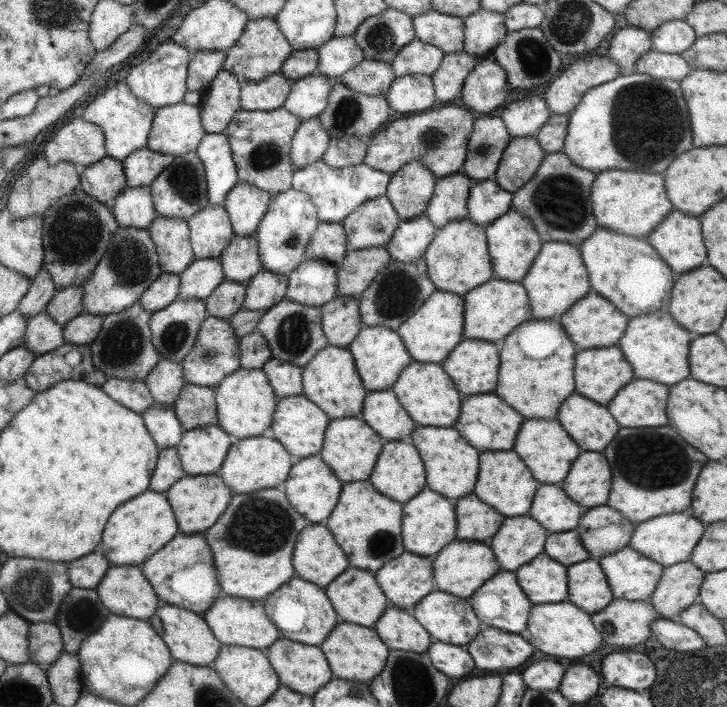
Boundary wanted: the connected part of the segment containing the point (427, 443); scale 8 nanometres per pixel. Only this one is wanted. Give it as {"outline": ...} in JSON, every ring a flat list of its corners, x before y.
{"outline":[[415,426,411,435,413,446,417,448,425,468,425,488,455,501,473,490,477,480,477,458,479,452,469,446,453,428]]}

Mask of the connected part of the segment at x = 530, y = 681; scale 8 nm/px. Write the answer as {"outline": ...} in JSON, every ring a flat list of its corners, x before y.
{"outline":[[539,660,529,664,521,672,521,678,527,689,557,691,565,671,565,666,557,662]]}

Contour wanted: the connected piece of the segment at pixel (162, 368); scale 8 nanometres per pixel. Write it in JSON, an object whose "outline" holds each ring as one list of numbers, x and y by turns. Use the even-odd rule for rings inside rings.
{"outline":[[159,359,144,380,155,402,171,405,184,385,182,363]]}

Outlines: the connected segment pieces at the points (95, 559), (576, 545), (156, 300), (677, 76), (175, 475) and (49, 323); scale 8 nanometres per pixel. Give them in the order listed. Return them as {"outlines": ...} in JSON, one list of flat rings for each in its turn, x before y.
{"outlines":[[[85,554,83,558,67,564,67,576,72,588,95,589,99,581,110,568,110,563,103,554]],[[573,531,549,534,543,549,549,559,562,566,570,566,591,558]],[[162,271,139,297,139,305,150,313,169,306,178,294,179,275]],[[653,51,645,52,635,63,636,72,659,80,681,81,686,78,689,66,686,59,677,54,661,54]],[[176,447,158,449,157,462,149,479,148,490,159,494,165,493,177,479,186,475,181,468]],[[43,311,26,320,22,346,35,356,45,354,64,343,61,332,62,326]]]}

